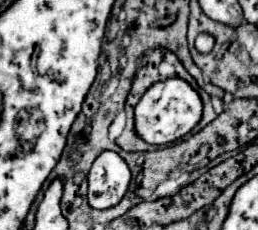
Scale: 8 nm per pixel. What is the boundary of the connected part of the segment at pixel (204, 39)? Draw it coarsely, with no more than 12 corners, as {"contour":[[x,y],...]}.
{"contour":[[210,33],[196,37],[200,53],[212,51],[214,37]]}

